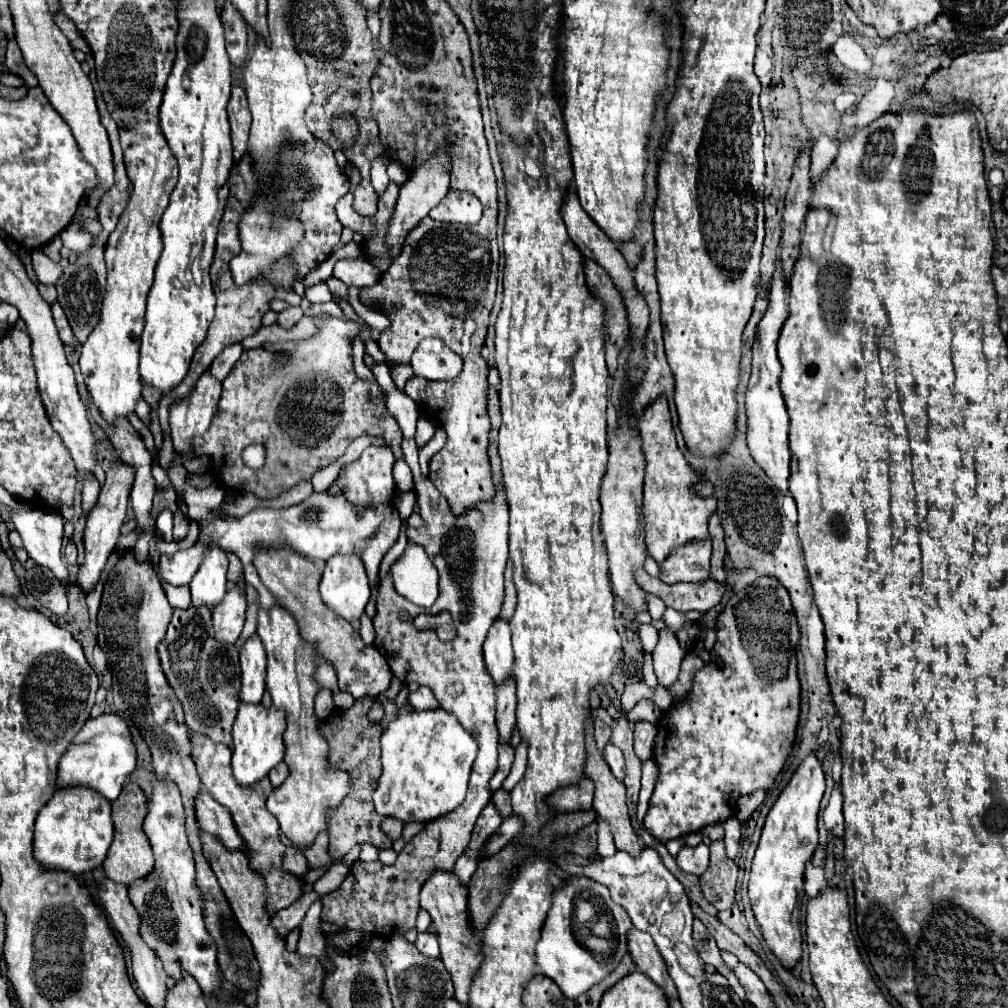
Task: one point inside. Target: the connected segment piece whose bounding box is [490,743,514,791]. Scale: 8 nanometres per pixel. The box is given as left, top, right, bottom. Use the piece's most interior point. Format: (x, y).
(505, 752)

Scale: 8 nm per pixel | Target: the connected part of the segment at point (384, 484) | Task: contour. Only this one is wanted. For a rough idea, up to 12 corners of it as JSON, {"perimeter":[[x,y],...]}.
{"perimeter":[[388,447],[342,467],[334,491],[362,507],[396,495]]}

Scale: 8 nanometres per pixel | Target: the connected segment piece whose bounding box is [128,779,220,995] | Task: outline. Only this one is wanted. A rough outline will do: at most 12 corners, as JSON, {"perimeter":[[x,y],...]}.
{"perimeter":[[154,781],[156,865],[128,887],[164,971],[218,995],[176,785]]}

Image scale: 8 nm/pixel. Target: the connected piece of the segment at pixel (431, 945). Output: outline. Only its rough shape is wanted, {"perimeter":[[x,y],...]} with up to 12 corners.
{"perimeter":[[432,931],[420,933],[416,947],[428,957],[438,957],[438,939]]}

